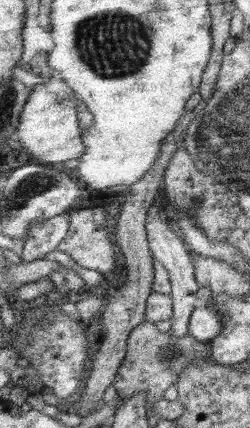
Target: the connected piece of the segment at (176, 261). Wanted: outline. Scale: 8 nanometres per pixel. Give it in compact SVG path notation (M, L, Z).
M159 200L149 209L147 215L146 228L148 231L148 240L150 241L151 251L154 257L162 263L168 272L172 291L170 295L174 299L174 314L173 314L173 327L172 333L175 339L179 340L185 337L190 330L190 321L193 312L199 307L198 291L200 289L199 282L195 279L195 262L193 262L191 249L184 243L184 240L178 235L172 222L163 223L159 210L163 208L162 201Z

